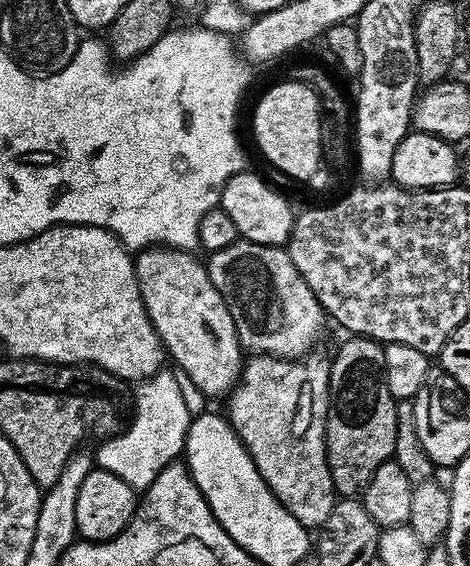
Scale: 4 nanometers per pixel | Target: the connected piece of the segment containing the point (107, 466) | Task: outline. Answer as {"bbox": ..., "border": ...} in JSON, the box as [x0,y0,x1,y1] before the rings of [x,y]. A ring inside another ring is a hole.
{"bbox":[95,369,193,491],"border":[[[162,369],[136,384],[135,417],[131,425],[104,440],[98,453],[95,453],[98,468],[117,475],[136,491],[147,489],[160,471],[176,460],[186,448],[188,427],[193,414],[188,411],[185,399],[182,398],[182,382],[174,372],[171,374],[168,371]]]}

